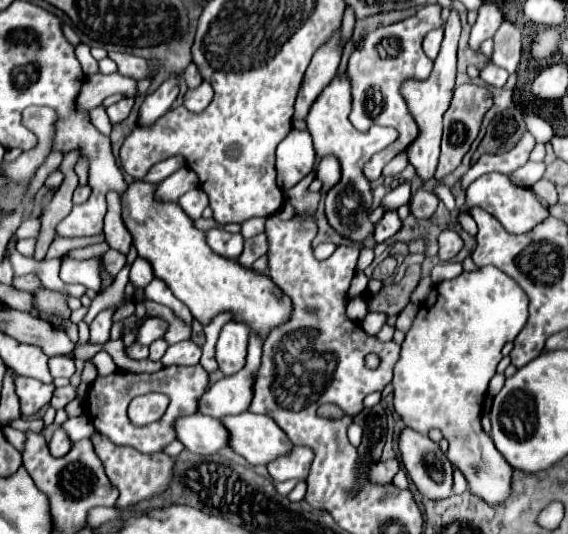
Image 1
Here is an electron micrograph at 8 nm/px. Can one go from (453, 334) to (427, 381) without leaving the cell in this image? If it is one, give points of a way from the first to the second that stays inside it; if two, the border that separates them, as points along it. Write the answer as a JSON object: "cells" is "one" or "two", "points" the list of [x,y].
{"cells":"one","points":[[439,369]]}

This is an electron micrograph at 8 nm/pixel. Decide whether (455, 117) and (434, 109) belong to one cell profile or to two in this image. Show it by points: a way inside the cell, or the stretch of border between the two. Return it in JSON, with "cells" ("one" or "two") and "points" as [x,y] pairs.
{"cells":"two","points":[[435,178],[441,154],[443,117],[446,110],[450,107],[455,89]]}

